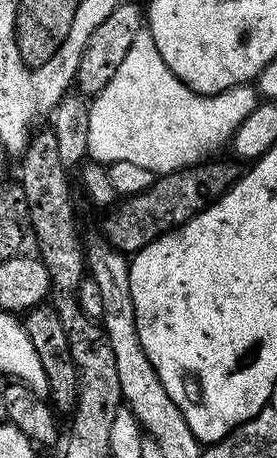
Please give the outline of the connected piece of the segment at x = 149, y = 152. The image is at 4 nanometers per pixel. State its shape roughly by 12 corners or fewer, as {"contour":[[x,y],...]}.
{"contour":[[137,32],[90,103],[87,152],[156,176],[204,161],[256,87],[193,92]]}

